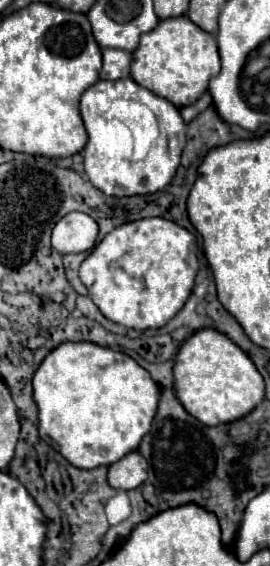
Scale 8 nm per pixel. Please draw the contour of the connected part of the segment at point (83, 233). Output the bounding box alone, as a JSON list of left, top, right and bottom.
[52,212,98,254]

